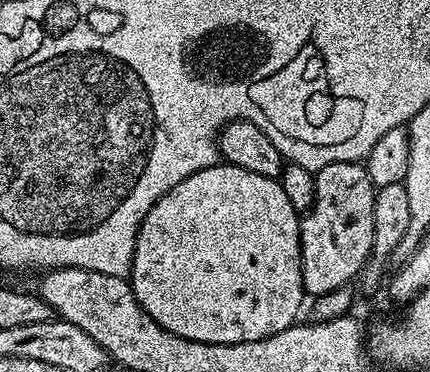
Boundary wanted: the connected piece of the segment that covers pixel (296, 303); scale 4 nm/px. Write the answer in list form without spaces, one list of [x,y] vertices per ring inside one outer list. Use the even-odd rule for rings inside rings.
[[[217,165],[202,169],[186,177],[178,185],[174,185],[174,189],[166,192],[140,222],[130,272],[134,297],[138,305],[142,305],[142,309],[146,309],[146,313],[150,313],[150,317],[154,317],[154,321],[158,321],[162,329],[170,333],[178,333],[178,337],[186,337],[190,341],[245,343],[246,341],[262,341],[274,333],[285,331],[287,327],[293,326],[301,318],[300,306],[303,305],[304,299],[306,300],[306,292],[302,285],[300,220],[301,216],[294,209],[294,205],[290,205],[279,181],[270,177],[258,177],[258,173],[250,173],[246,169],[231,165]]]

